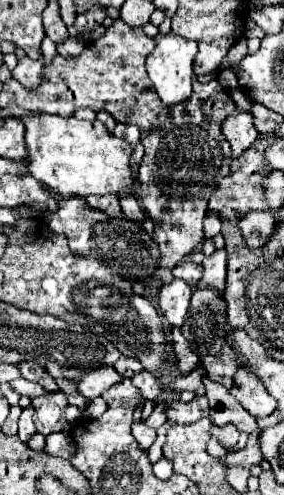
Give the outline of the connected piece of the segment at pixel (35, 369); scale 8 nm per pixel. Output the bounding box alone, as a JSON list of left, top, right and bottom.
[18,362,58,392]

